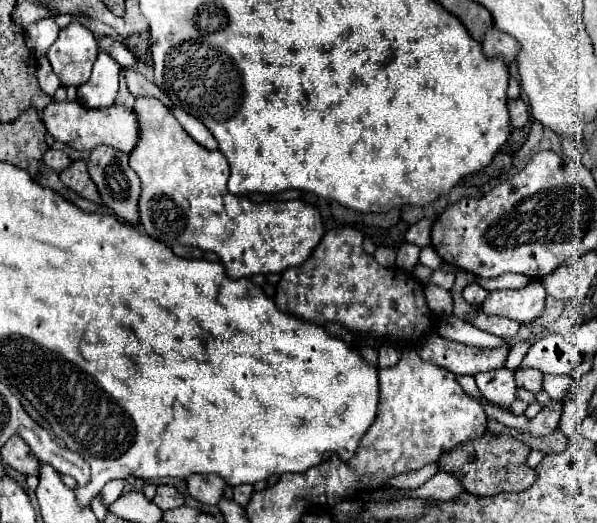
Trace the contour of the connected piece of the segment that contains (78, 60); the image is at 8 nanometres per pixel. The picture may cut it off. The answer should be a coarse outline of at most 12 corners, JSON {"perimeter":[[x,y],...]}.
{"perimeter":[[72,19],[46,57],[64,87],[80,87],[100,49]]}

